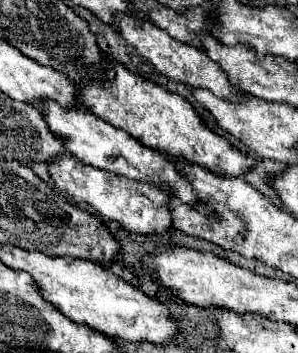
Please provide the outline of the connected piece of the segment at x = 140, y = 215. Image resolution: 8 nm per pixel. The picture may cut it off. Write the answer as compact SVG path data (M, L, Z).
M64 152L46 162L50 178L54 180L56 188L72 196L78 204L84 204L92 210L96 210L102 218L114 220L126 230L138 232L138 234L164 234L172 226L170 210L168 210L168 194L152 184L130 180L126 176L118 176L108 170L98 170L94 166L84 164L82 160L74 158L72 154Z

